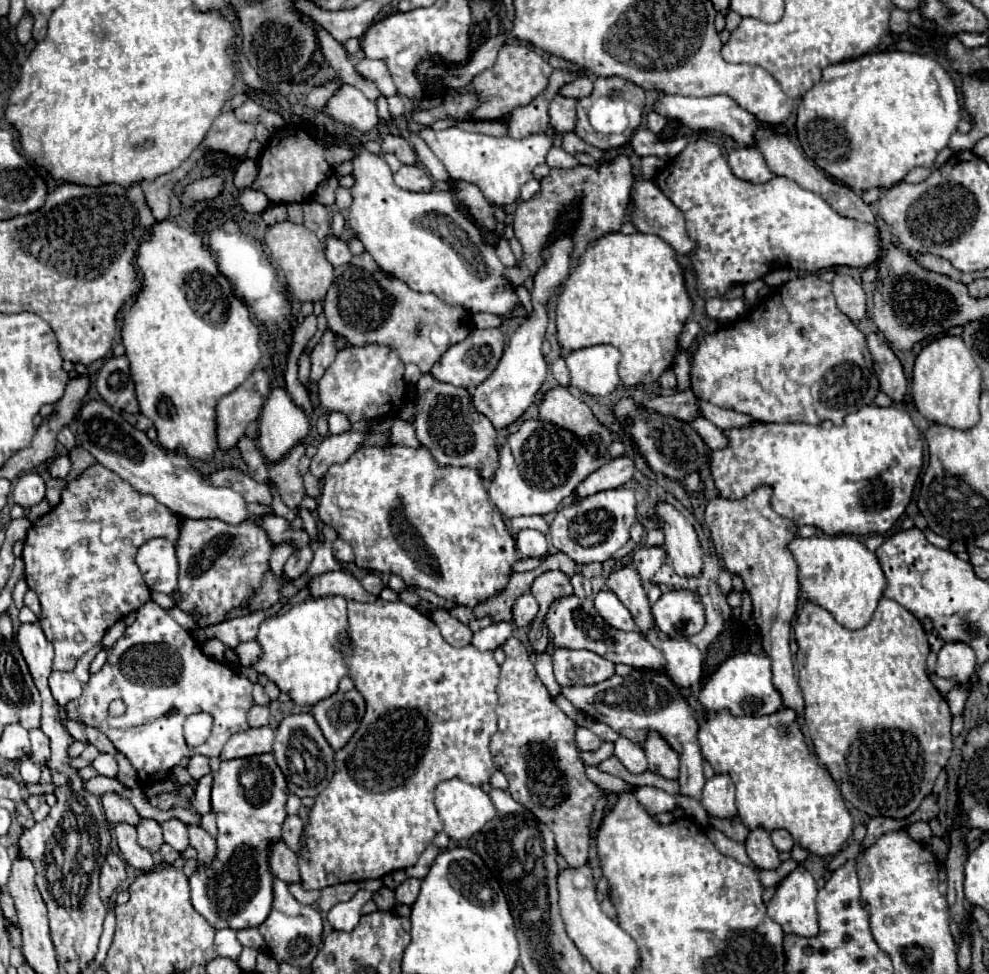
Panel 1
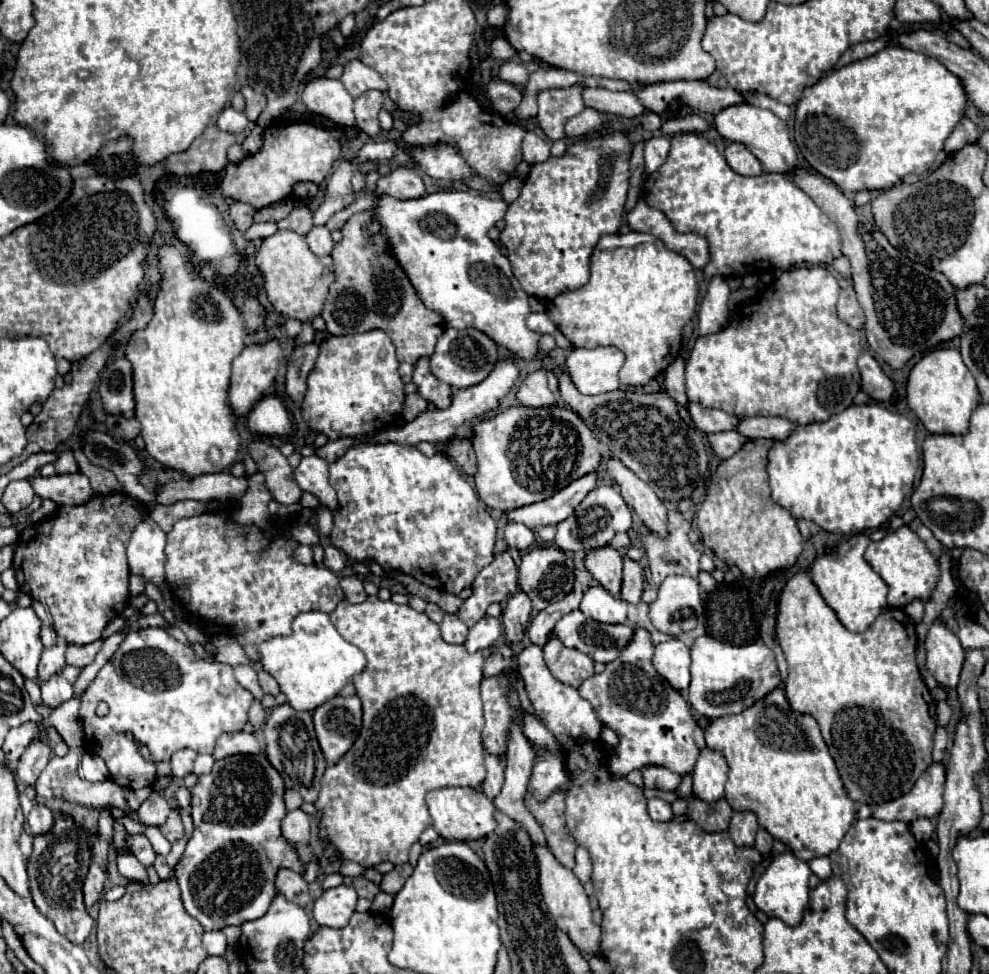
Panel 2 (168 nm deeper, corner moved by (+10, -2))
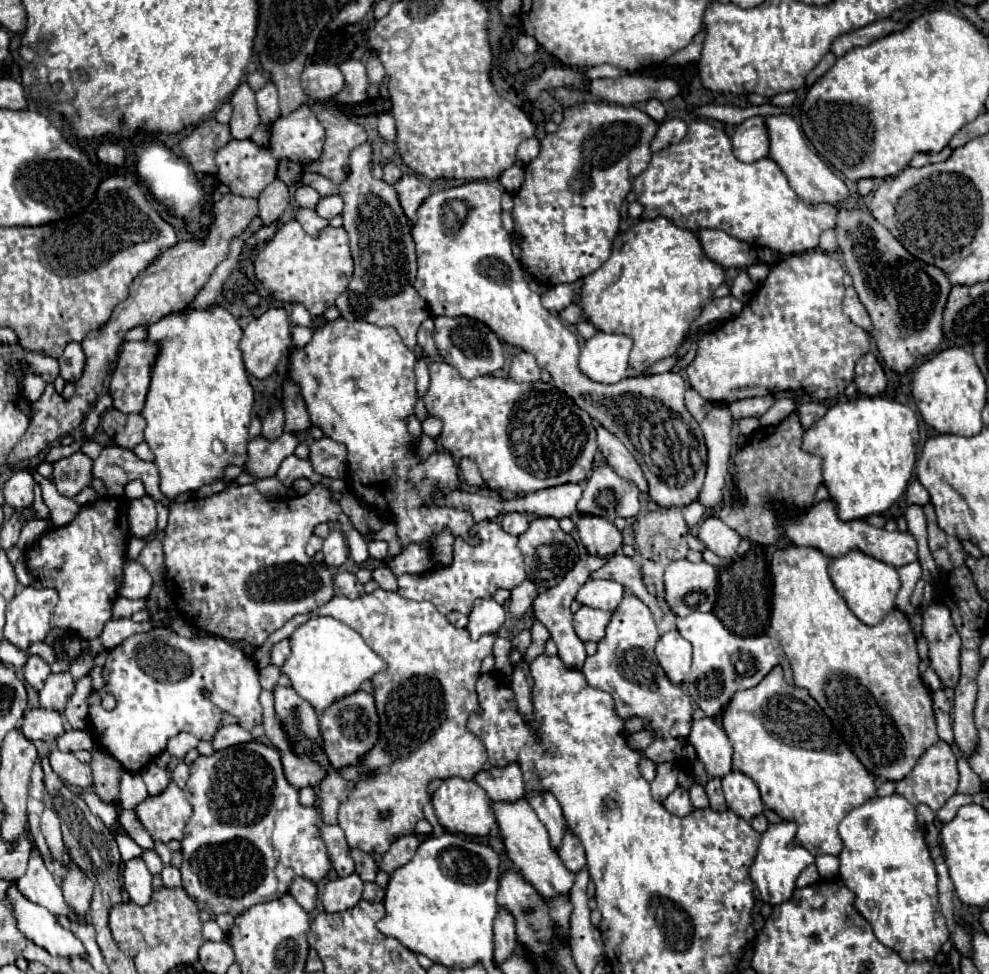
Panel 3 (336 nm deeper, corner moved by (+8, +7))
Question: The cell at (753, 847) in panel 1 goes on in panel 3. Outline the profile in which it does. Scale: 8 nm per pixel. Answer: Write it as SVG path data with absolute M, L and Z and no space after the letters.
M731 770L723 776L723 792L727 806L737 814L743 816L747 822L751 816L757 816L763 812L763 802L759 796L759 788L753 778L749 778L743 772Z

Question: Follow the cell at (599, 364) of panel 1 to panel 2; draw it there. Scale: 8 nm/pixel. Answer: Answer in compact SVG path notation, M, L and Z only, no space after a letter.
M617 347L573 349L565 361L565 371L583 395L599 395L619 389L619 369L625 355Z

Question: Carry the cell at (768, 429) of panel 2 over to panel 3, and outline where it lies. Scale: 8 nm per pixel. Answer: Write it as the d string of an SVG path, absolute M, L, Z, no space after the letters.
M803 402L803 404L797 408L797 412L799 412L799 418L801 418L803 428L807 430L807 428L811 428L819 418L825 416L827 404L823 404L823 402Z

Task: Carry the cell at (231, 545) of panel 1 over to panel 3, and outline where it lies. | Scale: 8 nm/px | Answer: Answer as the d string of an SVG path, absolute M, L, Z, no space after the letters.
M283 432L275 440L267 440L263 436L257 436L249 442L249 460L247 460L247 472L255 478L267 478L275 476L281 462L295 452L295 446L299 444L297 436Z

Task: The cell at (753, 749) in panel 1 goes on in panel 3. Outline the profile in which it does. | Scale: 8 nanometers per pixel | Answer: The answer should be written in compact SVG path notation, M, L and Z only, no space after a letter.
M777 664L757 686L739 690L723 714L723 728L733 744L733 768L751 776L759 790L763 804L779 814L781 820L795 820L799 826L797 840L811 854L833 854L839 856L843 850L843 840L837 832L839 822L853 808L869 802L877 796L877 776L873 776L851 748L841 740L841 736L831 726L827 714L809 696L807 690L791 686L783 678L783 670Z

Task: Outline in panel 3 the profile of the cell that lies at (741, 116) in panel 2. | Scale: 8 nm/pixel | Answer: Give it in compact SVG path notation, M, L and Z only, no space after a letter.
M767 116L767 128L769 128L769 138L771 138L771 152L769 156L779 164L783 174L789 180L789 186L797 192L797 196L807 204L841 204L849 198L849 188L847 184L827 166L807 144L807 138L799 124L791 116Z

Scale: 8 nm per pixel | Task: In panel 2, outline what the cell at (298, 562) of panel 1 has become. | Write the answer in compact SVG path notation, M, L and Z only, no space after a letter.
M297 545L297 549L293 551L293 559L295 559L297 563L303 563L303 565L313 563L313 551L311 551L311 547L307 547L307 545Z

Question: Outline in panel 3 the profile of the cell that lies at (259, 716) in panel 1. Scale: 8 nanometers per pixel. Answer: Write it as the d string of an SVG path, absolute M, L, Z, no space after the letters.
M269 664L269 666L265 666L265 668L259 670L259 680L261 680L261 686L265 690L273 690L273 686L279 680L279 676L281 676L281 668L273 666L273 664Z

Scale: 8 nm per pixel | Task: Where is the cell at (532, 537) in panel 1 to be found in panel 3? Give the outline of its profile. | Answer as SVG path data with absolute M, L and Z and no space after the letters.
M507 512L501 518L501 528L513 536L523 534L527 530L527 524L529 524L529 518L521 512Z

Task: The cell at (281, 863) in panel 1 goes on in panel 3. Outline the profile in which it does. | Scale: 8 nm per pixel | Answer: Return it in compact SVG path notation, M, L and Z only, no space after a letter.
M295 878L293 884L291 884L291 890L289 894L297 900L297 904L303 908L303 910L313 910L317 908L317 886L305 878Z

